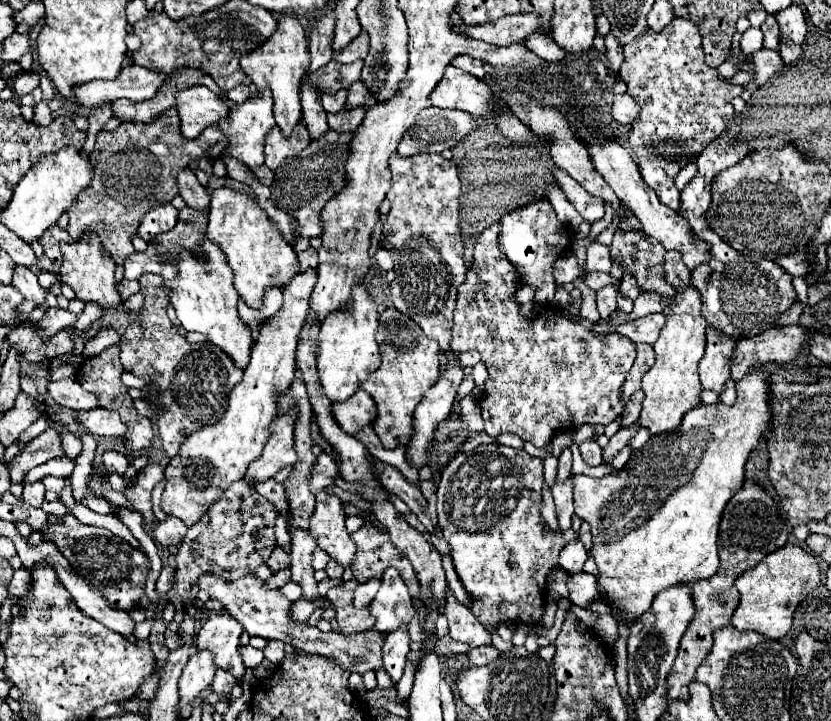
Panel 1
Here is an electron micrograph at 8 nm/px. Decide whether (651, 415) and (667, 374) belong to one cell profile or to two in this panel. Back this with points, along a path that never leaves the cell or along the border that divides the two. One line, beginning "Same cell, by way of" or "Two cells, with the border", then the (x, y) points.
Same cell, by way of (664, 395)

